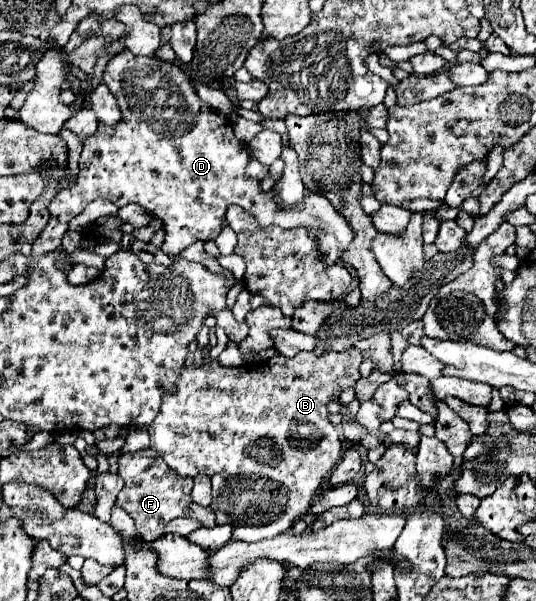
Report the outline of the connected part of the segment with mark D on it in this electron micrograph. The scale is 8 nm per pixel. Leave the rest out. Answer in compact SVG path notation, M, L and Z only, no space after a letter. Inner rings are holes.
M125 48L123 52L113 56L113 60L107 64L103 72L103 82L111 90L111 94L117 98L123 120L115 126L101 124L99 130L85 140L85 148L79 158L79 180L73 188L61 190L47 206L51 218L37 240L32 243L31 256L43 256L59 248L63 234L69 230L69 220L81 214L87 202L97 200L97 198L107 198L117 208L123 208L129 202L137 202L147 212L163 220L165 242L161 250L167 256L181 254L187 246L195 244L197 240L215 240L217 234L221 232L221 218L225 216L227 206L239 204L245 210L249 210L259 220L261 226L277 224L281 228L295 228L295 226L311 228L319 242L319 258L325 258L325 262L331 262L331 264L337 264L341 260L343 250L353 240L353 230L349 222L339 212L335 212L333 204L323 194L307 190L303 204L289 210L281 210L273 202L271 192L261 192L259 182L253 178L247 178L245 174L249 152L235 138L231 122L223 114L211 110L197 96L191 84L191 78L177 64L169 64L169 62L161 62L157 58L145 58L145 56L133 58L133 54L127 52Z

